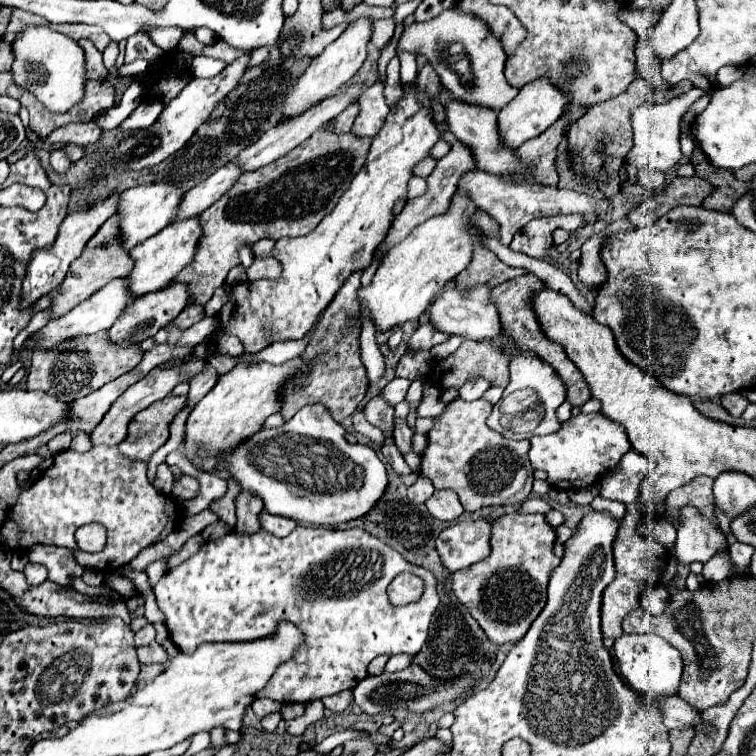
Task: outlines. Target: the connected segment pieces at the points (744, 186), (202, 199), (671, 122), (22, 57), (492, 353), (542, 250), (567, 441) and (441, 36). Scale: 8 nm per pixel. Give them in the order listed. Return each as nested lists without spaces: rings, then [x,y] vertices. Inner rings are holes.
[[[691,126],[688,128],[688,134],[695,144],[695,149],[692,153],[690,163],[694,165],[694,171],[700,179],[706,179],[714,185],[714,193],[710,193],[702,207],[704,209],[714,209],[714,211],[732,211],[734,203],[750,191],[750,183],[742,183],[738,181],[732,173],[728,171],[720,171],[714,169],[712,165],[708,165],[708,159],[704,157],[702,149],[698,147],[698,142],[694,139],[691,132]]]
[[[224,165],[216,169],[216,173],[212,173],[206,181],[184,193],[174,221],[184,221],[204,213],[212,203],[220,199],[220,195],[226,193],[226,189],[230,189],[236,183],[238,177],[240,169],[236,169],[236,165]]]
[[[694,87],[694,89],[690,89],[688,93],[670,99],[668,103],[662,103],[662,105],[658,105],[658,103],[646,103],[646,105],[640,105],[640,107],[632,109],[634,141],[636,141],[636,145],[644,145],[644,151],[632,151],[632,159],[628,159],[628,163],[634,161],[634,165],[638,165],[638,167],[654,167],[654,169],[658,169],[658,171],[674,169],[674,167],[680,163],[680,157],[682,157],[682,151],[680,151],[680,119],[682,119],[682,115],[686,113],[686,109],[688,109],[698,97],[702,97],[702,95],[704,95],[702,89],[696,89],[696,87]]]
[[[28,27],[24,33],[20,33],[20,37],[16,37],[12,47],[16,53],[16,61],[12,65],[14,81],[26,87],[30,93],[36,93],[38,101],[48,111],[64,113],[84,97],[86,59],[76,41],[52,31],[50,27]]]
[[[464,341],[456,353],[448,359],[436,361],[434,381],[442,387],[462,387],[462,383],[472,377],[482,375],[492,385],[506,387],[508,385],[508,357],[500,353],[500,349],[492,349],[492,345]]]
[[[582,214],[554,215],[554,217],[534,219],[520,229],[524,237],[514,237],[510,249],[536,259],[546,259],[548,249],[552,247],[552,231],[554,229],[576,231],[578,227],[582,227],[582,221],[584,221]]]
[[[578,413],[562,423],[562,429],[552,435],[536,435],[530,439],[530,463],[534,469],[548,473],[548,483],[554,489],[576,489],[594,485],[608,469],[616,467],[624,453],[630,451],[624,427],[602,413]]]
[[[456,5],[430,21],[406,25],[396,43],[396,51],[424,55],[434,71],[440,75],[446,89],[452,91],[454,99],[500,111],[518,95],[518,89],[508,85],[504,79],[504,63],[508,55],[504,53],[500,39],[488,29],[482,19],[472,13],[458,11]],[[462,61],[468,63],[468,73],[464,73],[466,67],[458,71],[458,63]]]

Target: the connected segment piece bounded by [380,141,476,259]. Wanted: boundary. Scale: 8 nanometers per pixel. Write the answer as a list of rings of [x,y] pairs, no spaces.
[[[454,141],[454,143],[452,143],[452,149],[450,149],[442,159],[436,161],[434,171],[432,171],[430,177],[426,179],[428,191],[426,191],[424,195],[420,195],[420,197],[408,201],[406,207],[404,207],[404,211],[396,217],[394,225],[390,227],[390,231],[388,231],[386,239],[384,239],[384,249],[382,249],[382,253],[380,253],[380,259],[382,259],[384,251],[388,251],[388,249],[390,249],[392,245],[396,245],[398,241],[402,241],[416,225],[420,225],[422,221],[426,221],[426,219],[430,219],[430,217],[436,217],[436,215],[446,213],[446,211],[448,211],[448,205],[450,205],[450,199],[452,199],[452,195],[454,195],[454,189],[456,189],[458,179],[462,177],[464,171],[470,171],[470,169],[474,169],[474,167],[476,167],[476,161],[474,161],[472,151],[470,151],[462,141]]]

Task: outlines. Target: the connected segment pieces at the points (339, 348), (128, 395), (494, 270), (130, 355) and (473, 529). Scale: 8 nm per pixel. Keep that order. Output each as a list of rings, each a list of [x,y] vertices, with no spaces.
[[[352,273],[352,277],[344,283],[344,287],[336,293],[334,301],[322,313],[314,333],[308,339],[306,349],[300,355],[302,359],[308,359],[308,371],[296,373],[280,387],[280,401],[282,401],[280,413],[284,421],[292,419],[292,415],[298,413],[308,403],[322,403],[336,421],[344,421],[356,411],[356,407],[364,399],[368,379],[366,379],[366,367],[360,361],[360,343],[358,343],[360,333],[354,327],[350,327],[348,335],[342,333],[342,327],[348,323],[348,317],[354,317],[358,309],[356,305],[358,287],[360,287],[360,273]]]
[[[192,359],[192,361],[188,361],[188,363],[184,363],[184,365],[178,365],[178,367],[172,367],[172,369],[160,369],[160,367],[152,369],[144,379],[140,379],[138,383],[134,383],[132,389],[126,389],[124,395],[118,397],[118,401],[112,403],[112,407],[106,411],[104,419],[100,421],[100,425],[90,433],[92,445],[118,445],[118,443],[122,443],[122,441],[126,439],[126,435],[128,435],[128,433],[126,433],[128,423],[132,421],[132,417],[134,417],[138,411],[142,411],[142,409],[150,407],[152,403],[164,399],[166,395],[170,395],[170,391],[174,389],[174,385],[178,385],[178,383],[188,383],[188,381],[190,381],[198,371],[202,371],[202,369],[204,369],[204,359]]]
[[[478,241],[470,267],[466,267],[464,273],[460,273],[456,277],[456,287],[466,289],[466,287],[472,287],[472,285],[480,285],[480,283],[496,287],[496,285],[504,283],[506,279],[512,279],[512,277],[518,277],[518,275],[524,275],[524,273],[528,273],[528,271],[504,265],[492,251],[488,251],[486,245],[482,245]]]
[[[96,333],[92,337],[80,337],[80,341],[66,341],[56,349],[56,353],[34,353],[32,365],[26,377],[28,389],[40,389],[58,401],[74,401],[76,397],[84,397],[96,389],[100,389],[104,383],[114,381],[116,377],[128,373],[140,363],[142,351],[134,345],[128,349],[122,349],[120,345],[112,345],[108,341],[106,333]]]
[[[494,519],[462,521],[444,529],[436,539],[436,551],[442,565],[454,573],[466,569],[490,553],[490,535]]]

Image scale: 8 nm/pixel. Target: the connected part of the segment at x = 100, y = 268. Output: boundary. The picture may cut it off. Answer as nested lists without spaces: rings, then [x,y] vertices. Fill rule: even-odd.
[[[112,215],[112,217],[98,229],[98,233],[86,243],[82,255],[70,265],[70,271],[68,271],[66,279],[60,283],[60,291],[54,293],[54,295],[50,295],[50,299],[52,299],[52,303],[50,303],[52,317],[50,317],[50,319],[62,317],[64,313],[68,313],[68,309],[76,307],[84,297],[90,297],[92,293],[96,293],[96,291],[100,291],[104,285],[108,285],[112,279],[124,277],[124,273],[128,273],[128,269],[132,269],[132,261],[128,261],[128,251],[124,251],[124,247],[120,245],[116,221],[118,221],[118,217]]]

